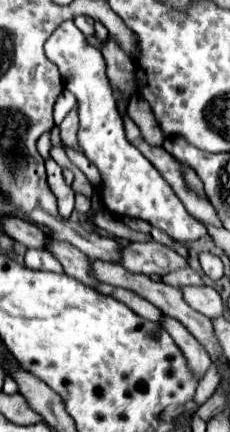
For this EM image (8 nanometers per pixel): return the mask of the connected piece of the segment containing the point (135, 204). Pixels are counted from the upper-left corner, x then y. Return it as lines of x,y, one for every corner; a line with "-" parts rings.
64,21
50,35
50,39
44,45
44,51
48,59
60,67
60,75
64,77
66,89
74,93
74,97
78,99
78,143
84,149
84,155
98,167
106,181
106,207
116,215
145,220
179,243
185,244
206,235
202,223
196,221
190,213
186,213
184,205
180,203
172,187
160,177
152,163
126,139
122,117
116,109
112,87
106,77
106,63
100,49
92,47
86,41
86,37
74,25
74,21

